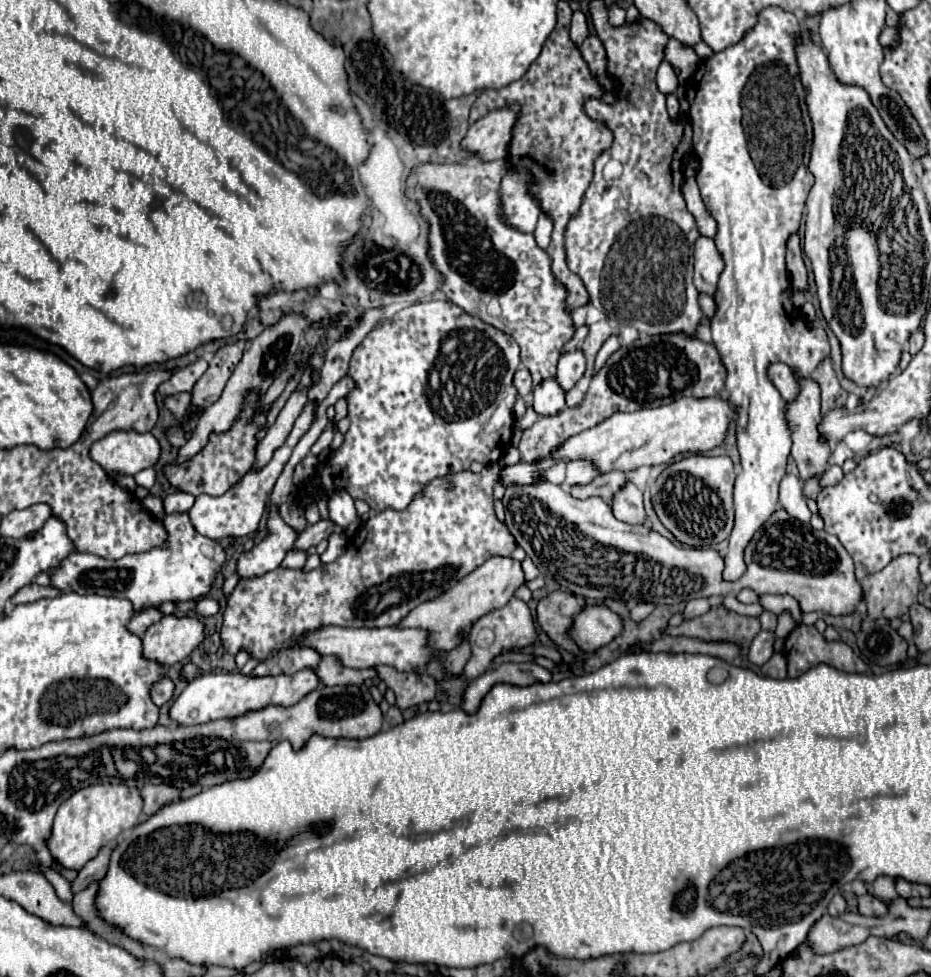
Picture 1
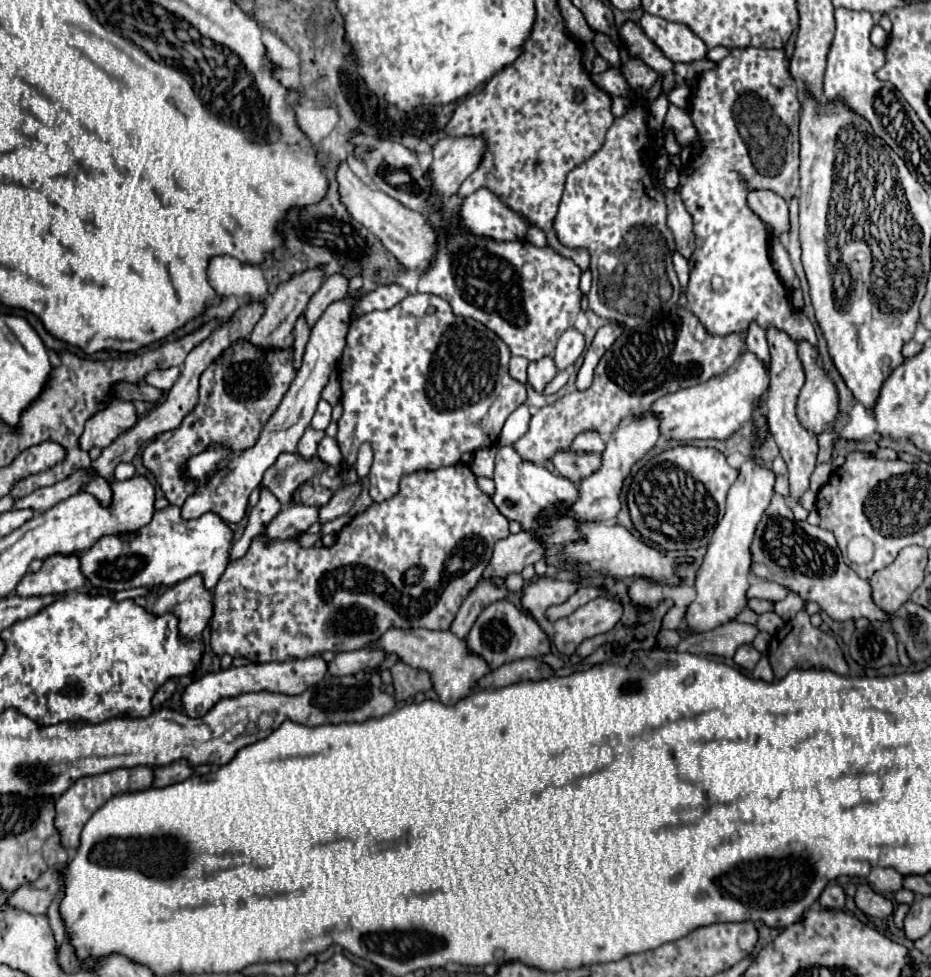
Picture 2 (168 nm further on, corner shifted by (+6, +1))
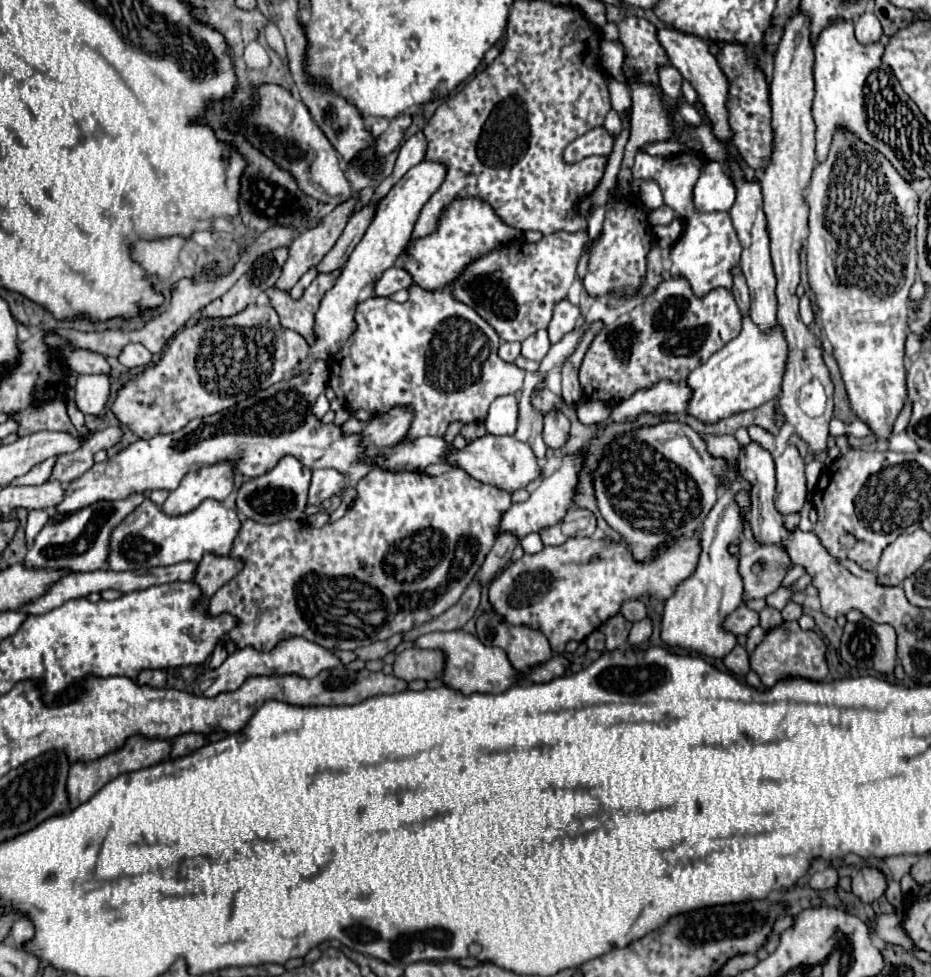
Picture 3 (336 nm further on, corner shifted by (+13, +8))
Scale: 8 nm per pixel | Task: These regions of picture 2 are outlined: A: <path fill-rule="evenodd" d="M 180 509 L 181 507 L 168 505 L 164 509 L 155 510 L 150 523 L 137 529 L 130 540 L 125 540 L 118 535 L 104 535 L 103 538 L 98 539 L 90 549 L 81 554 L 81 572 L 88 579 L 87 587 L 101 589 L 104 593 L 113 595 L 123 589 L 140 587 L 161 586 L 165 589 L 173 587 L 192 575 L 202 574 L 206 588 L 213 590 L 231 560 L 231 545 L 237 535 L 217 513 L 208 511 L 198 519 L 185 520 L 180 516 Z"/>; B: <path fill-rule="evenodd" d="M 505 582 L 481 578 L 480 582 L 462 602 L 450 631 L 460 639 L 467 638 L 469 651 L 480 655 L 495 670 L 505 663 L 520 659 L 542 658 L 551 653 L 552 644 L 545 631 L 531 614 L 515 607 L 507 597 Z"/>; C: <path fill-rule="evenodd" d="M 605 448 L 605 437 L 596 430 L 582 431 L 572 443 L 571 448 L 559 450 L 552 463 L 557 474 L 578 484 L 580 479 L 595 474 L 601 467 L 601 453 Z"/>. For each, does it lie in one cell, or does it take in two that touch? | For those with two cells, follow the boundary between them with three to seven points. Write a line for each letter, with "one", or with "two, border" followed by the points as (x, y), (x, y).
A: one
B: two, border (504, 599), (491, 602), (477, 615), (469, 628), (467, 637)
C: two, border (571, 448), (574, 450), (593, 451), (600, 454)

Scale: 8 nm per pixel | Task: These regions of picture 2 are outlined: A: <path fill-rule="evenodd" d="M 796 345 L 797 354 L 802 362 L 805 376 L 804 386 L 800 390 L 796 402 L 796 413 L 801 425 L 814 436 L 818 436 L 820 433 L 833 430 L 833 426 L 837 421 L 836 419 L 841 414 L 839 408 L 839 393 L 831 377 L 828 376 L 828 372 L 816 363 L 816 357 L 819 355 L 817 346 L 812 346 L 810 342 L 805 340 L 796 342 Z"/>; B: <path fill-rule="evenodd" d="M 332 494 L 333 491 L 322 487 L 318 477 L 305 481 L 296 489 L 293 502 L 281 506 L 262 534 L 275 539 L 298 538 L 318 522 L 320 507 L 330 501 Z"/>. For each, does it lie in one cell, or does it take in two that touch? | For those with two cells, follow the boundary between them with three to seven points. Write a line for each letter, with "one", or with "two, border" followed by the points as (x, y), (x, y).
A: one
B: two, border (292, 503), (298, 501), (319, 507)

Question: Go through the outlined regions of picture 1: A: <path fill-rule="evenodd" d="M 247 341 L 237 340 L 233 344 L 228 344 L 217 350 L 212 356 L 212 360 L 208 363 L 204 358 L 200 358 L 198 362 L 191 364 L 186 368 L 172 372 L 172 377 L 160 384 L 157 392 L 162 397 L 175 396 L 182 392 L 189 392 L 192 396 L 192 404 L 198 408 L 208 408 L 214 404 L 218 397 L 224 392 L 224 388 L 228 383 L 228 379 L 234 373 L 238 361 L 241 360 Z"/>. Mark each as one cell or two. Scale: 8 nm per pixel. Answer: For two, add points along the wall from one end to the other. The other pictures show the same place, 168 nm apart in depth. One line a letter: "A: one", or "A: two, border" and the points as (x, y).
A: two, border (209, 363), (195, 382), (191, 392)

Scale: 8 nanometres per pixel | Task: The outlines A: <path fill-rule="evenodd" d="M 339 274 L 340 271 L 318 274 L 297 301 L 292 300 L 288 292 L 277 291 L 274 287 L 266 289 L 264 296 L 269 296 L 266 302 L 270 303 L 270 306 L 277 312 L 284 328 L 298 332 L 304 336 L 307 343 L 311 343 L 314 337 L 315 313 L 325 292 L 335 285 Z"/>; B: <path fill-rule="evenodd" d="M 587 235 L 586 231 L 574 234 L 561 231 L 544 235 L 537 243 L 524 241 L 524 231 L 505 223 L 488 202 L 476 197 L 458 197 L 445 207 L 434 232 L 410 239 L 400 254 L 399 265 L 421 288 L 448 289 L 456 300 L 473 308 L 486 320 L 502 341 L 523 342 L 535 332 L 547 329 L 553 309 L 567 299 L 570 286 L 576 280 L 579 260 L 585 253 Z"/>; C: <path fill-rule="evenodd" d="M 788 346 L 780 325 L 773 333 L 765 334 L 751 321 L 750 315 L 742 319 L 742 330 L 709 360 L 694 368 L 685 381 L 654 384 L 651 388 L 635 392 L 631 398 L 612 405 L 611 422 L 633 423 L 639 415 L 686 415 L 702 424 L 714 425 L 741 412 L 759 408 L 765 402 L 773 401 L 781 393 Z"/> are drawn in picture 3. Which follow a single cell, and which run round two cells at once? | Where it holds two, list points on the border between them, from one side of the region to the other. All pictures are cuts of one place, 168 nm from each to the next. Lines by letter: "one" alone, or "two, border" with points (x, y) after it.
A: one
B: two, border (522, 240), (513, 240), (500, 248), (494, 247), (478, 255), (449, 283), (448, 289)
C: two, border (685, 381), (685, 385), (689, 389), (689, 398), (685, 403), (686, 412)

